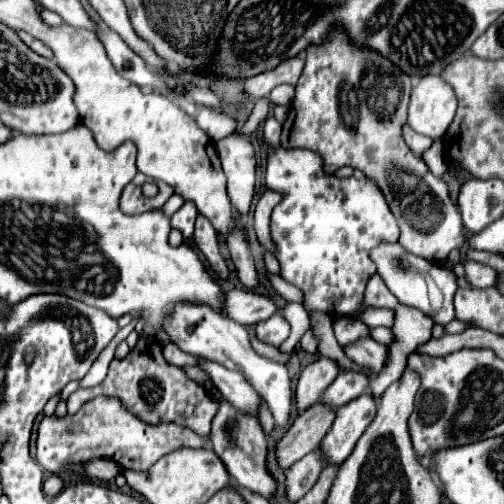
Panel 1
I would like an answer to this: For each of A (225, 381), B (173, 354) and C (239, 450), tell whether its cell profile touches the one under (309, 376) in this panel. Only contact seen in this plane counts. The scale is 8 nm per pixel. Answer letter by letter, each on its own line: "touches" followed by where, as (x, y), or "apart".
A: apart
B: apart
C: apart

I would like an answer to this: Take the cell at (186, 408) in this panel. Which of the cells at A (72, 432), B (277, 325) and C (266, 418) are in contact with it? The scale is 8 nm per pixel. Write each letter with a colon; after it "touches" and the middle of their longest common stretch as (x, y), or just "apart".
A: touches (137, 415)
B: apart
C: apart

